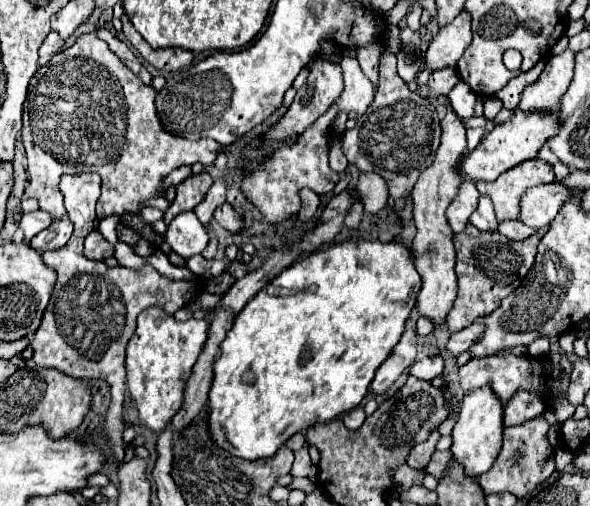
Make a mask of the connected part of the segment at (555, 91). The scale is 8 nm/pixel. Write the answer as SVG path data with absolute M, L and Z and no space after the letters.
M567 48L559 56L551 56L541 76L521 92L519 110L523 112L553 112L573 78L573 52Z

